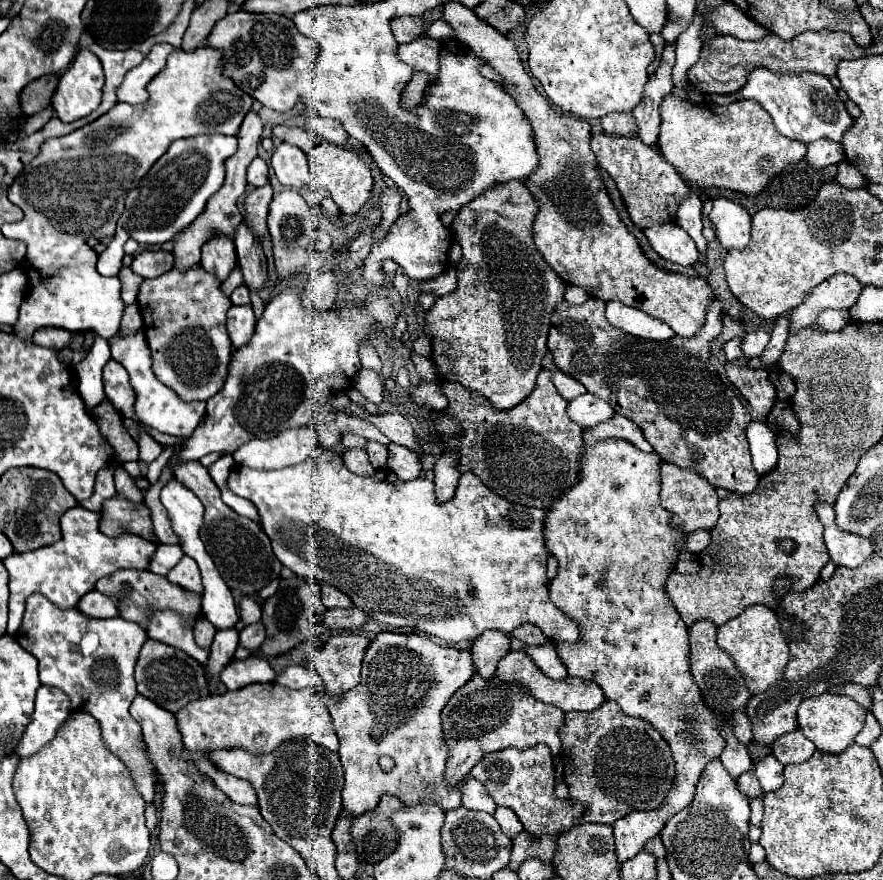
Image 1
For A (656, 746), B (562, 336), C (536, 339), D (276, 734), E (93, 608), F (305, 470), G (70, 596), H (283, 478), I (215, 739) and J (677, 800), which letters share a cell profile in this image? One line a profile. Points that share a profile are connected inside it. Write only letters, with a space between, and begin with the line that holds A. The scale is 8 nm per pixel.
A
B
C
D I
E
F H
G
J

